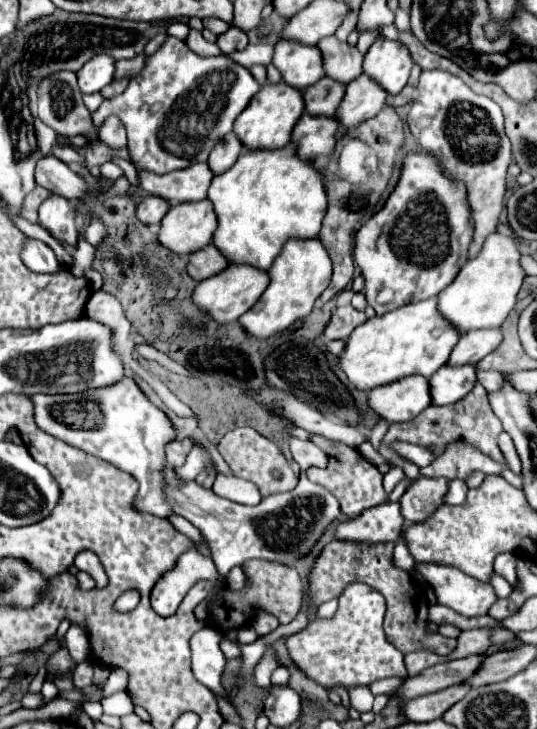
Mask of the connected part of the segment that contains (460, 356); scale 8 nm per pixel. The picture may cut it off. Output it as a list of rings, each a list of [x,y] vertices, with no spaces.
[[[500,328],[492,330],[472,330],[460,338],[456,344],[456,350],[452,350],[452,358],[448,358],[446,364],[450,366],[466,366],[476,364],[486,354],[490,354],[502,340]]]

